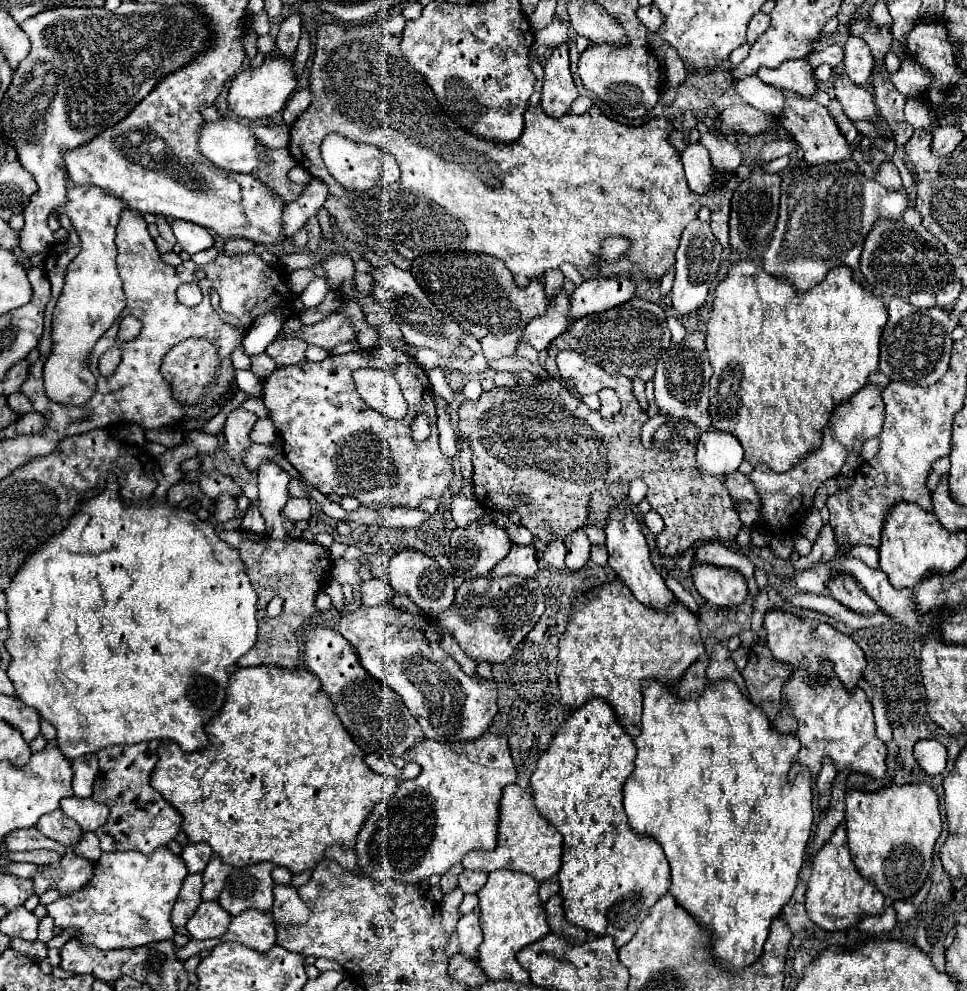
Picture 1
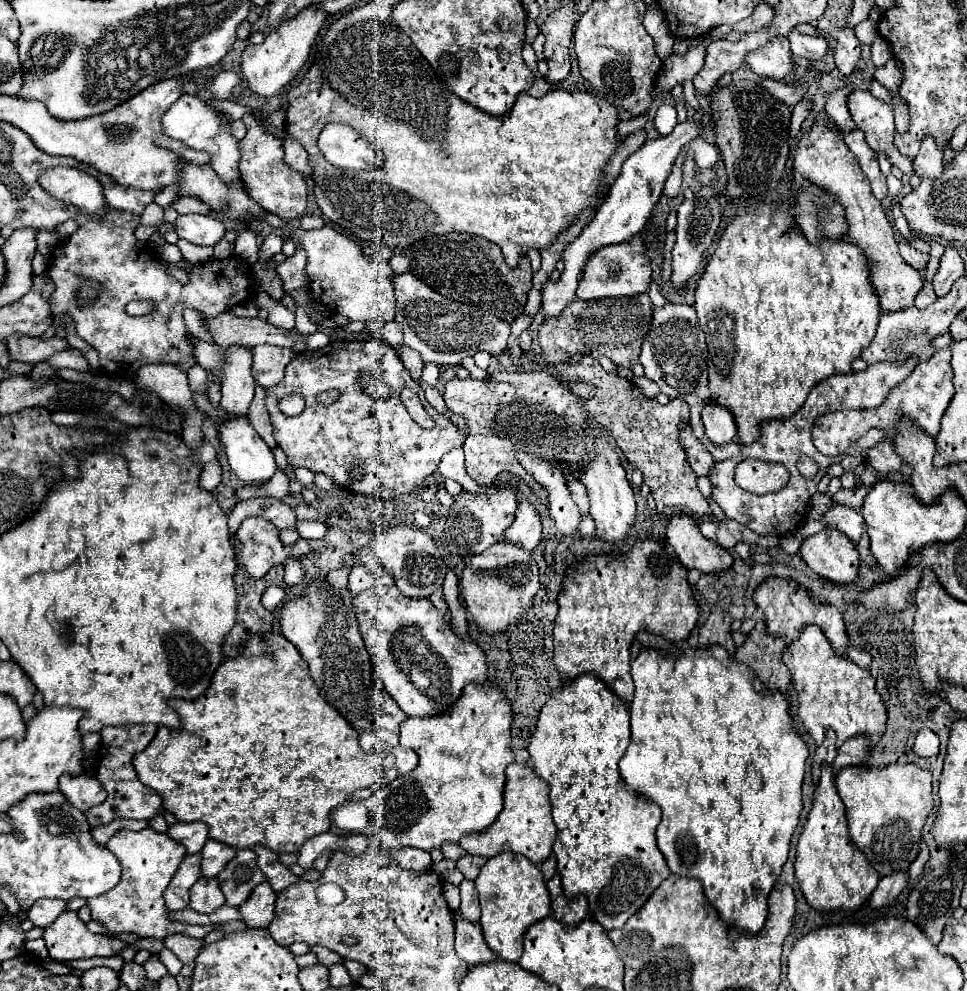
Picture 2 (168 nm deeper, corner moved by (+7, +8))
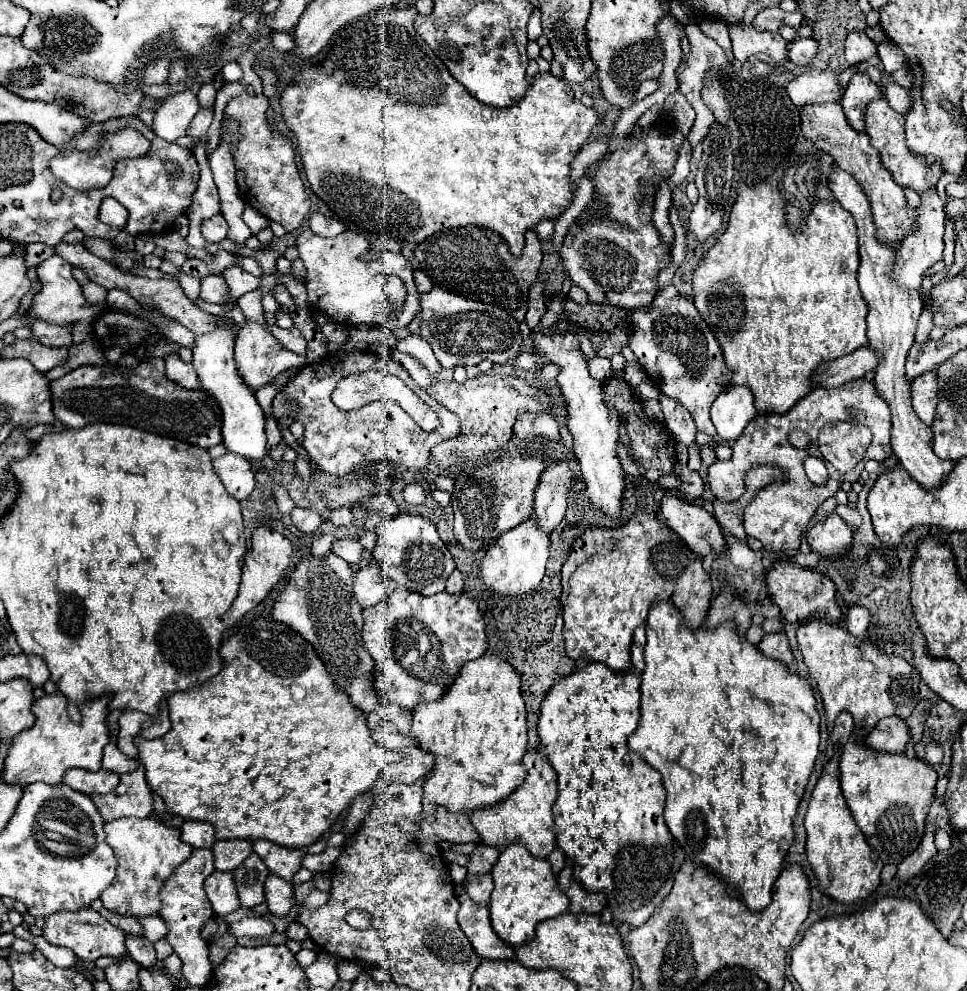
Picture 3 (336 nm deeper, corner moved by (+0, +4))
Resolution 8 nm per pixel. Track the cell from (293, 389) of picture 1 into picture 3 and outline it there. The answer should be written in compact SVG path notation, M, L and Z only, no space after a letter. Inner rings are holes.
M354 352L348 354L346 358L340 358L338 354L328 354L326 358L322 358L320 362L314 362L306 368L302 368L296 378L282 390L276 394L274 398L274 418L288 418L294 416L296 420L304 422L304 448L310 454L310 458L316 462L316 466L328 474L336 474L336 476L346 476L354 470L358 470L360 464L370 464L370 462L378 462L378 460L388 460L388 462L396 462L400 466L406 466L408 470L420 472L426 470L428 460L430 460L430 448L446 438L452 438L460 432L460 420L458 416L454 416L448 408L444 408L438 402L430 402L430 396L420 390L416 386L414 380L410 380L408 372L394 362L392 358L374 358L374 362L370 364L370 352ZM364 370L386 370L386 372L394 372L396 376L400 376L404 382L410 382L410 388L420 396L420 398L428 398L428 404L438 412L440 418L440 426L432 432L424 432L396 402L392 400L380 400L380 402L370 402L358 410L338 410L332 400L330 394L336 388L338 380L350 374L358 374ZM290 402L300 404L300 408L292 410Z

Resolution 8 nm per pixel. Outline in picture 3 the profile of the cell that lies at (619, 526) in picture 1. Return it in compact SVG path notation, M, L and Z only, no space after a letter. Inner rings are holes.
M534 332L532 340L534 340L534 352L538 356L542 356L546 362L560 368L556 382L566 400L568 430L574 440L574 454L578 458L578 466L580 466L582 478L586 482L590 502L596 508L600 508L606 516L618 520L620 500L622 500L622 492L624 492L624 476L622 476L624 472L622 472L620 460L616 456L616 442L618 442L618 430L620 430L618 412L614 412L614 408L606 406L602 382L598 382L590 376L584 354L578 348L580 344L570 332L564 332L564 334Z

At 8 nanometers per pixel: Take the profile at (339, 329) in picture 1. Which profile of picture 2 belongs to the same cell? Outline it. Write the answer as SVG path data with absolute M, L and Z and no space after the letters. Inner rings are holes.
M225 312L215 320L205 320L205 328L211 332L213 340L221 346L257 346L257 344L273 344L273 346L293 346L295 338L301 336L297 328L285 330L269 324L261 318L237 318L233 312Z

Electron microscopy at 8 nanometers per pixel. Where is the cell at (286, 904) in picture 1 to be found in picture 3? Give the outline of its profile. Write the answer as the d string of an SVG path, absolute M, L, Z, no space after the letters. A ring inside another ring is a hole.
M256 840L254 842L254 852L264 852L264 856L260 856L264 860L264 864L268 866L268 870L284 880L292 880L292 876L302 868L302 858L306 856L304 848L282 848L274 842L268 840Z

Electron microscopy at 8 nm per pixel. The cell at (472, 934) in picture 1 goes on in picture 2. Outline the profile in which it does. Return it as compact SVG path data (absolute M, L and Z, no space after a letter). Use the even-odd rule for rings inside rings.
M463 880L461 882L461 906L459 912L463 914L465 920L469 922L479 922L479 898L475 892L475 884L471 880Z

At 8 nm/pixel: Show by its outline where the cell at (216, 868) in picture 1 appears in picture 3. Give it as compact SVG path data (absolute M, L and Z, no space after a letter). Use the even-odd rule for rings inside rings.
M216 840L214 846L214 866L216 870L230 872L236 870L252 854L250 840Z

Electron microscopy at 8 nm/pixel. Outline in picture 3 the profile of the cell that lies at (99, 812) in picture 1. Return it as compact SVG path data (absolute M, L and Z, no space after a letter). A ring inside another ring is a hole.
M70 768L66 770L66 776L62 780L64 784L68 784L70 788L82 792L82 794L108 794L112 792L118 782L120 782L120 776L116 772L110 772L110 770L98 770L98 772L86 772L86 770L80 770L80 768Z

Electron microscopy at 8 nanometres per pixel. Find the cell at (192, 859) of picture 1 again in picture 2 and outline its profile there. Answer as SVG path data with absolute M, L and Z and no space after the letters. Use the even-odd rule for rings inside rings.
M177 822L177 824L169 826L167 834L175 842L183 844L187 848L187 854L197 854L197 852L201 852L203 844L207 842L207 824L203 824L203 822L191 822L191 824Z

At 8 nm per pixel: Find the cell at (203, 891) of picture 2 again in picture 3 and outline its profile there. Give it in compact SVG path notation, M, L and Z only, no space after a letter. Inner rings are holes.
M214 870L206 878L204 886L206 886L208 900L212 902L212 908L218 916L226 916L226 914L240 908L240 900L236 896L236 884L234 884L234 874L232 872Z

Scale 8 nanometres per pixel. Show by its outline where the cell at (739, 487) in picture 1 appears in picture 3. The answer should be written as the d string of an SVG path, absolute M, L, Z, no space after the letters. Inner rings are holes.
M660 394L660 408L664 412L664 422L666 422L668 430L672 432L674 440L678 440L686 446L694 444L696 426L694 426L690 412L686 412L686 408L682 408L682 404L678 404L678 400L672 400L664 394Z

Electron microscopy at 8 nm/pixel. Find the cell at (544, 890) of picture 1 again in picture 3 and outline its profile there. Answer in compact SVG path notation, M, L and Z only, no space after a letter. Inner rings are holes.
M554 848L552 850L552 854L548 856L548 862L552 864L552 868L554 868L554 872L558 874L564 866L566 866L566 856L560 852L560 848Z

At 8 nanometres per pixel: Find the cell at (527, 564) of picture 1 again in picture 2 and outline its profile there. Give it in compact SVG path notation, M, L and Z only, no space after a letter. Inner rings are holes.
M527 498L519 500L515 522L511 528L507 528L501 542L521 546L525 552L533 552L541 542L541 516Z

